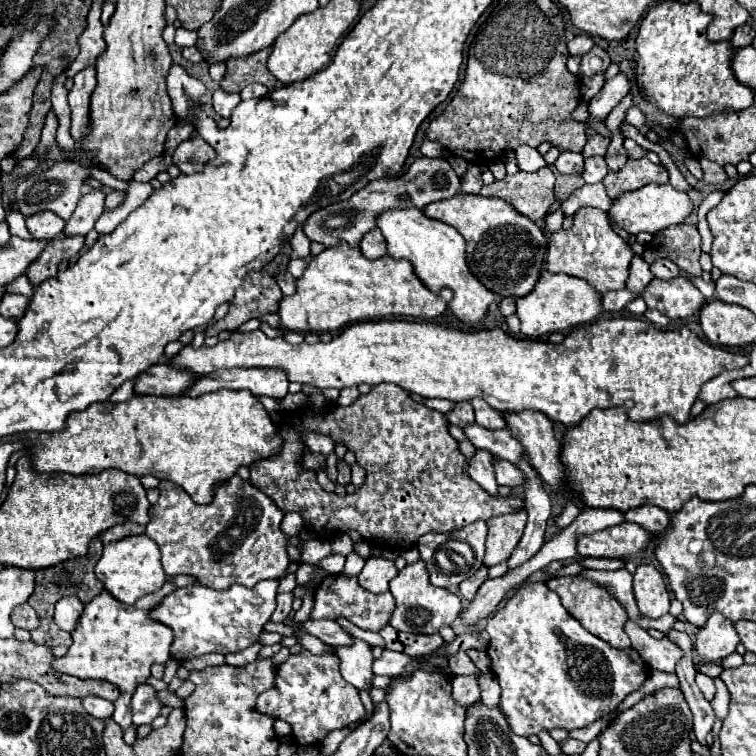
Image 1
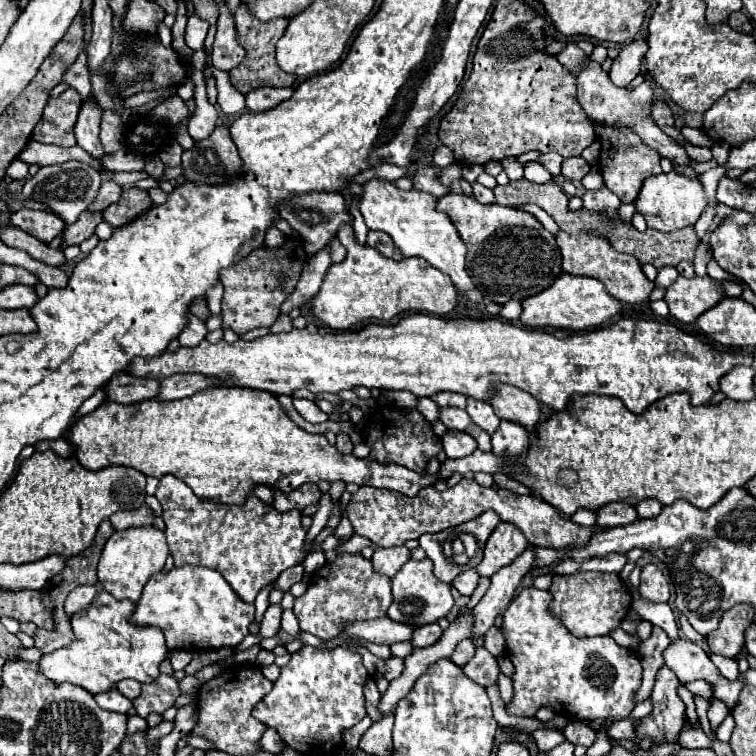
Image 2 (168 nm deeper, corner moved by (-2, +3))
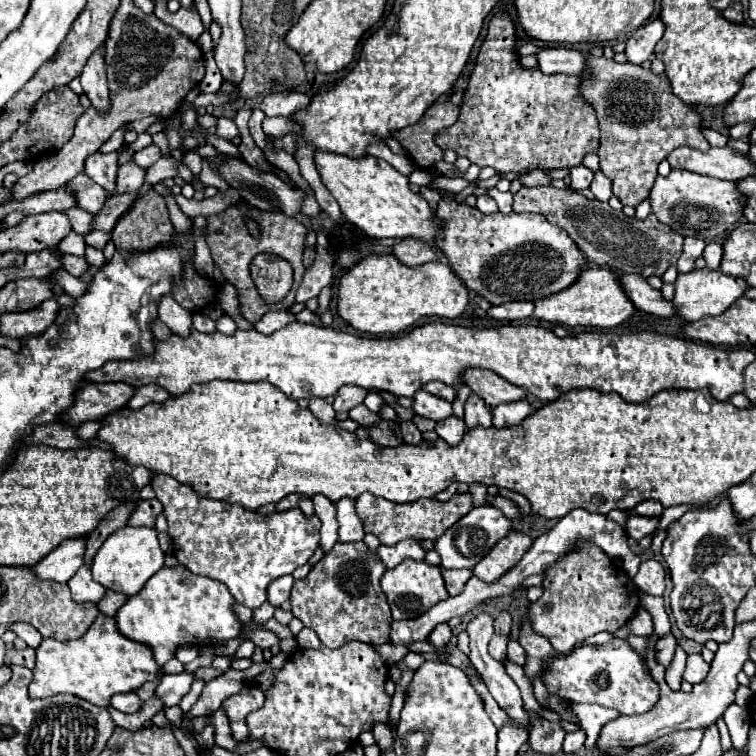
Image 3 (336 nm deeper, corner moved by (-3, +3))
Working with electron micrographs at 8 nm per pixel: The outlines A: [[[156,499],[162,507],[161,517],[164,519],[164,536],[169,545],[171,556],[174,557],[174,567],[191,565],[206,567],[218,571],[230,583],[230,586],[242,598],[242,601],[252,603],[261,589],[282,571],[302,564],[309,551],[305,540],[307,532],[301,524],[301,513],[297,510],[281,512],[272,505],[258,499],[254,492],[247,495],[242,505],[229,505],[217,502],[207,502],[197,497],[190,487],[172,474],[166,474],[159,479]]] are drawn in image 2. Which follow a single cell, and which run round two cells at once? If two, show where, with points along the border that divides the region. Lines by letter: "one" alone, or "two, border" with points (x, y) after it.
A: one

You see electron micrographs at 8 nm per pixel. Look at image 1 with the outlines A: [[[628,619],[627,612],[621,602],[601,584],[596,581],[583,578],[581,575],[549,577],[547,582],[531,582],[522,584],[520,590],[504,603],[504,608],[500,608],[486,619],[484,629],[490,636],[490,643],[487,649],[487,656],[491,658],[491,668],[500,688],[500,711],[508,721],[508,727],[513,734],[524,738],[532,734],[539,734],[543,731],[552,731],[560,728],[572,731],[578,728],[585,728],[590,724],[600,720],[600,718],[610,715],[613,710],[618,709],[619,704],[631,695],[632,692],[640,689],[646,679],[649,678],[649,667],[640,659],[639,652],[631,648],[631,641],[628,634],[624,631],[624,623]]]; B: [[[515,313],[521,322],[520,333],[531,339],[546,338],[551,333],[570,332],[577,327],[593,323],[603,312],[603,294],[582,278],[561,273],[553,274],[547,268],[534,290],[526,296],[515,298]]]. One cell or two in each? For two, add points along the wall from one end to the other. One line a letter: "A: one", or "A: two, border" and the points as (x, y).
A: two, border (544, 583), (557, 595), (567, 613), (587, 631), (616, 647), (630, 647)
B: one

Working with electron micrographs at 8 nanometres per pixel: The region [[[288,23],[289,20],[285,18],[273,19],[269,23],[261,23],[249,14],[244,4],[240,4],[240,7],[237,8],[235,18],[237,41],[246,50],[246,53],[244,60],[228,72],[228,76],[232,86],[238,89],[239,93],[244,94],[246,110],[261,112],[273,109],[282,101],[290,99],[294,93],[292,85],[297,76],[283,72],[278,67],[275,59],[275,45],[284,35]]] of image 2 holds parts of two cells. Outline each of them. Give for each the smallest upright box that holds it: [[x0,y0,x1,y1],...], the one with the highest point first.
[[228,4,297,96],[245,86,294,112]]

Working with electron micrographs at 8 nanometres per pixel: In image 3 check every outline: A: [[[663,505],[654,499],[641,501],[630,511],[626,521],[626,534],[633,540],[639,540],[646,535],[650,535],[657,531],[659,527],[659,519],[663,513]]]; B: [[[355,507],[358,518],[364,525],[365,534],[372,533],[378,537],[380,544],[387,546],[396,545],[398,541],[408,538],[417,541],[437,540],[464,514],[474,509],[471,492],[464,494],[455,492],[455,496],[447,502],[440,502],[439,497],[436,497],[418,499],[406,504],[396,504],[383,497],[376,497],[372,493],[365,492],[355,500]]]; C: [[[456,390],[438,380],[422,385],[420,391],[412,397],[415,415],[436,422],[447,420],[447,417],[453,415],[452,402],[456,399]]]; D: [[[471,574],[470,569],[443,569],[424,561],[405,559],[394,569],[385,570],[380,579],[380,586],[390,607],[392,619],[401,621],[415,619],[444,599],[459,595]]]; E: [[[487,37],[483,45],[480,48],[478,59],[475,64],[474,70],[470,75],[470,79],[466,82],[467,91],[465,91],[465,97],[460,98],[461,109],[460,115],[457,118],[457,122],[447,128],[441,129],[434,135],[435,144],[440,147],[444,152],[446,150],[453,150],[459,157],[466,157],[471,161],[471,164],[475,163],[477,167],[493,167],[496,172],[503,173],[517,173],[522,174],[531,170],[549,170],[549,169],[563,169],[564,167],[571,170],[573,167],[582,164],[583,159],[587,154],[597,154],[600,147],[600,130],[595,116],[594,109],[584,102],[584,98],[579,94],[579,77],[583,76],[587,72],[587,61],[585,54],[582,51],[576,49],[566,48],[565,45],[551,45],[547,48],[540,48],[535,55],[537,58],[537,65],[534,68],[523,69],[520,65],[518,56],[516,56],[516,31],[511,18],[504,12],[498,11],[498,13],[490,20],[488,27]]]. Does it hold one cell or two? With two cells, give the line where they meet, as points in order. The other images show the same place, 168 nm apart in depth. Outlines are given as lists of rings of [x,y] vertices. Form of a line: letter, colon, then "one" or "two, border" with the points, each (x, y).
A: two, border (631, 511), (644, 516), (660, 516)
B: one
C: two, border (421, 388), (436, 396), (451, 402)
D: two, border (441, 568), (440, 573), (449, 596)
E: two, border (536, 65), (542, 72), (547, 74), (565, 73), (578, 78)

